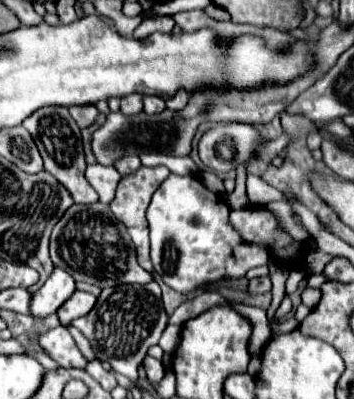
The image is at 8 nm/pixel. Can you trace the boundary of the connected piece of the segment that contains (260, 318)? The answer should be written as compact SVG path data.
M237 302L237 312L243 314L243 318L247 318L251 322L253 332L251 332L251 338L249 338L249 354L251 356L259 356L263 346L265 346L265 342L271 336L265 310L249 306L249 304L243 304L243 302Z

